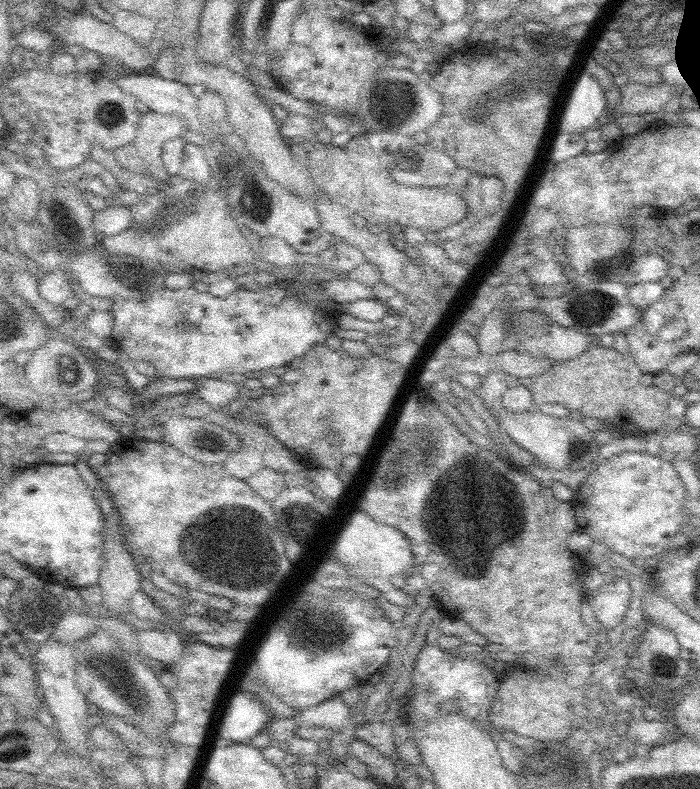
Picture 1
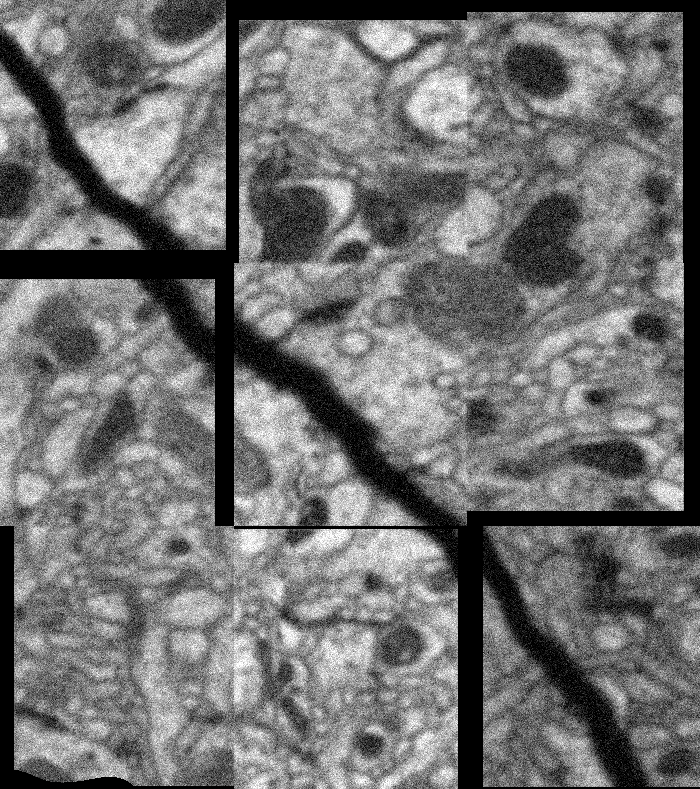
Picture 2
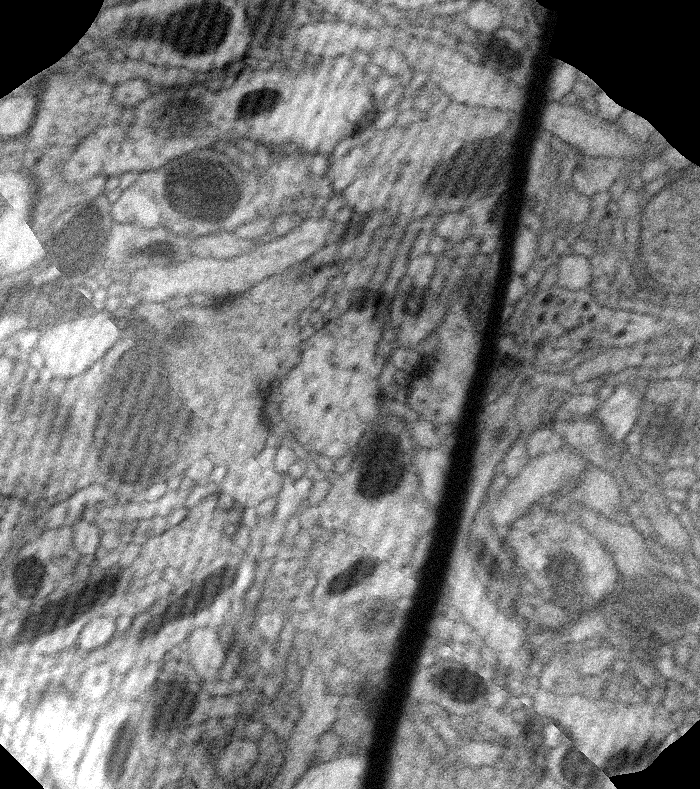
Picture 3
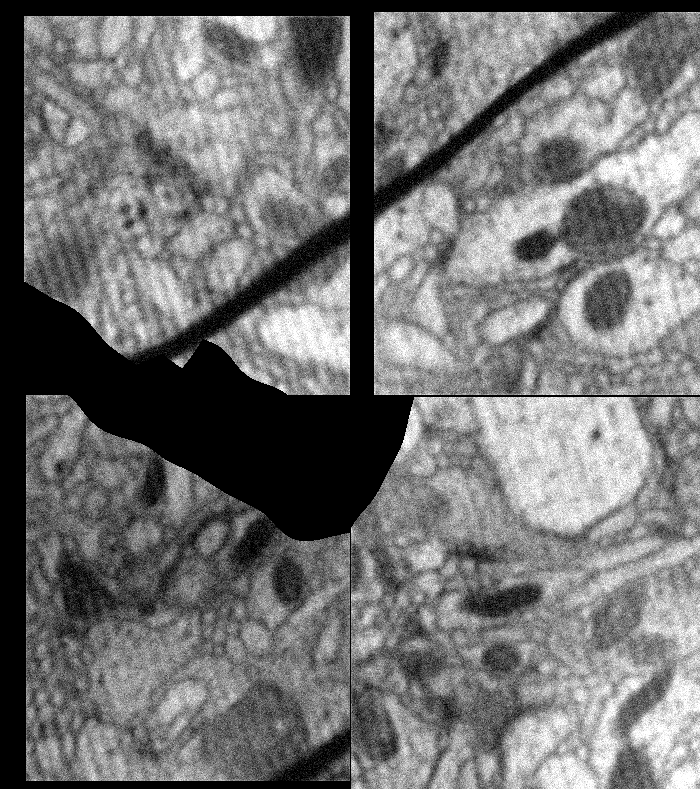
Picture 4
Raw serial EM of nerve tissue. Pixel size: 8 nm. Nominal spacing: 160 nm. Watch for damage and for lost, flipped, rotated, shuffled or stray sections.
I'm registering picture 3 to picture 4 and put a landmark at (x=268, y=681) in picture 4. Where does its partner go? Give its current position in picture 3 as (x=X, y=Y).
(x=114, y=477)

